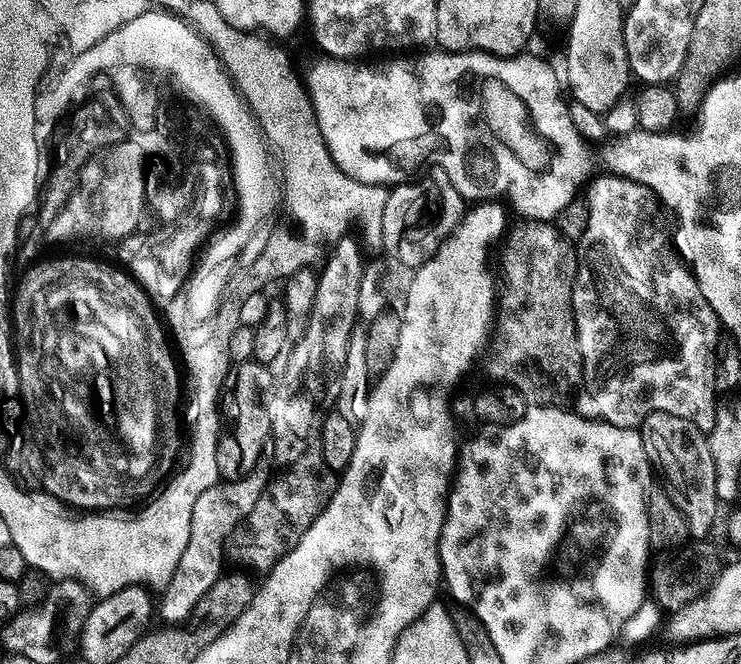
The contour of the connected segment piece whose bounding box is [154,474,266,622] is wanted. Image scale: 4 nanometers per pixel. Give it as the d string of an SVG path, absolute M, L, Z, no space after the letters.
M260 474L246 476L243 480L217 482L214 486L210 486L210 490L205 490L199 496L198 502L194 502L194 514L190 514L190 538L186 542L186 550L182 550L182 558L178 558L178 566L174 570L170 582L159 593L158 607L154 612L157 621L179 622L190 618L194 606L198 606L198 602L202 602L206 590L210 590L210 586L214 586L214 582L220 580L226 568L224 556L226 560L226 549L229 547L232 534L244 523L244 519L250 514L250 510L254 510L254 502L258 502L265 483L265 477L260 477Z

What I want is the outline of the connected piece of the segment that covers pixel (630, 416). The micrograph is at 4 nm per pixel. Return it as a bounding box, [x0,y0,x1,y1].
[572,174,722,434]

